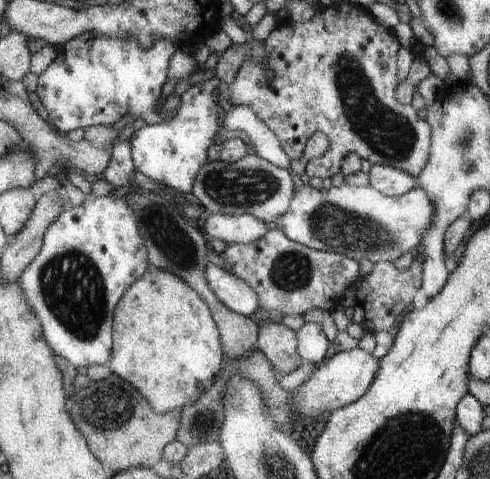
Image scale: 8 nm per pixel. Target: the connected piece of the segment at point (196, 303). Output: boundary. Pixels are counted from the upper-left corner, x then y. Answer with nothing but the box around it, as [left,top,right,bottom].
[109,269,224,414]

